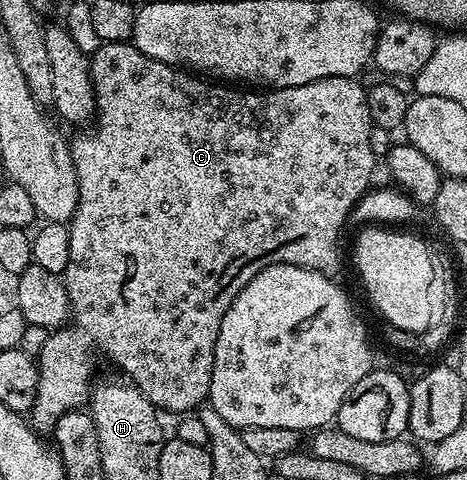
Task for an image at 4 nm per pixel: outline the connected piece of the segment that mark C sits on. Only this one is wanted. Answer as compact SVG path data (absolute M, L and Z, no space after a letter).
M104 42L97 47L99 50L92 54L90 58L90 75L94 81L94 105L96 107L96 117L93 119L91 128L87 134L82 134L78 139L69 143L72 164L75 165L76 176L79 184L78 207L68 221L70 228L70 247L68 248L68 268L64 275L67 288L67 296L70 301L72 317L65 325L59 326L48 336L44 348L36 356L38 363L38 383L36 384L36 400L34 407L30 409L28 421L35 430L39 432L53 431L54 426L64 416L73 410L83 409L90 401L92 383L94 376L94 354L103 354L114 366L119 366L123 370L125 377L138 387L138 390L149 400L159 411L171 410L174 416L182 416L187 412L197 411L210 397L210 385L212 384L212 360L216 352L216 336L220 336L220 320L224 320L224 312L232 308L232 300L236 300L239 292L256 277L264 268L276 264L292 264L293 266L303 266L309 270L315 270L327 276L337 275L338 270L338 241L342 238L342 229L348 226L350 214L354 206L371 189L374 178L374 162L376 155L372 152L370 143L370 132L372 123L368 112L368 100L366 99L367 87L361 86L361 81L352 78L325 78L324 80L312 80L312 84L300 84L292 88L280 88L279 90L266 90L259 92L254 88L231 88L226 84L215 84L210 80L203 80L185 69L169 66L160 60L152 60L152 56L144 56L130 42Z

